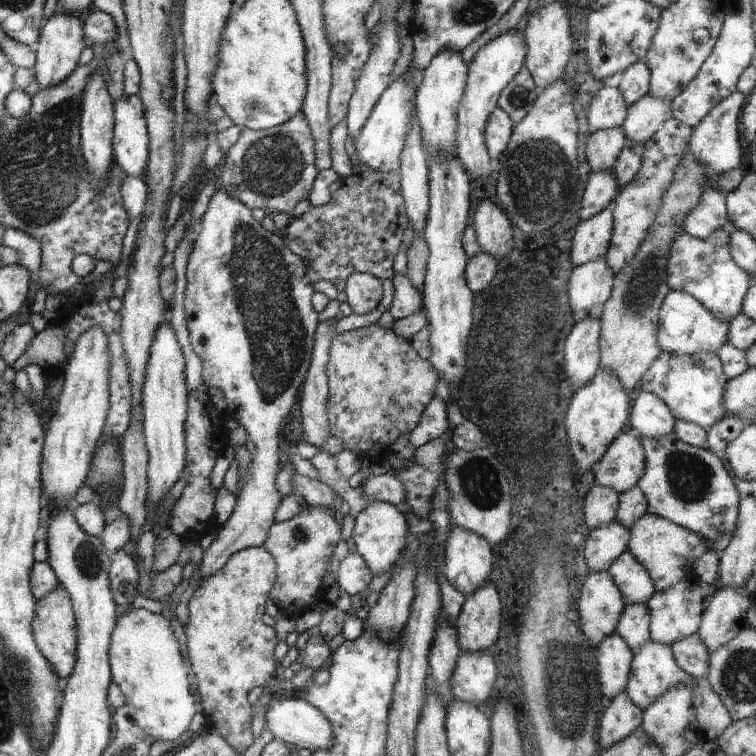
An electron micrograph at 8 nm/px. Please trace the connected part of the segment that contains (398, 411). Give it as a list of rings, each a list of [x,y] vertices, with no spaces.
[[[377,323],[336,335],[325,369],[331,435],[340,437],[345,449],[360,451],[362,455],[377,446],[378,453],[387,452],[390,458],[392,443],[420,422],[424,409],[435,396],[439,378],[432,363],[420,358],[410,341]]]

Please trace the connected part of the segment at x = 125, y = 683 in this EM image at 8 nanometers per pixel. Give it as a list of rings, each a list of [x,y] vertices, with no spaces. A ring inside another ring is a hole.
[[[132,609],[119,614],[109,644],[111,680],[124,693],[129,713],[138,726],[156,740],[174,742],[190,726],[196,704],[188,690],[188,667],[166,613]]]

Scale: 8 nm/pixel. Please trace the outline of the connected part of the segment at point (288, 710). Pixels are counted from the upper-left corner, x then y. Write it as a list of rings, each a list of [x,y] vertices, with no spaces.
[[[288,692],[274,697],[265,714],[265,727],[273,734],[274,740],[288,742],[298,749],[308,748],[310,752],[329,749],[334,744],[333,727],[329,724],[329,720],[316,707]]]

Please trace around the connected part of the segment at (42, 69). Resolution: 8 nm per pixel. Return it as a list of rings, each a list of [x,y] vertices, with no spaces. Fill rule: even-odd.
[[[59,10],[42,26],[39,39],[33,45],[35,51],[36,78],[40,88],[53,87],[61,83],[78,66],[78,58],[88,45],[83,33],[83,21],[74,15],[60,13]]]

